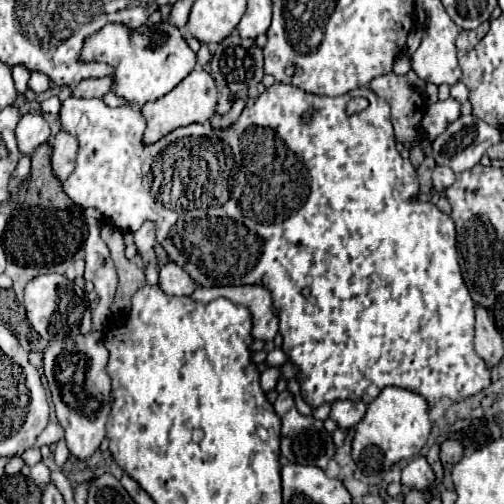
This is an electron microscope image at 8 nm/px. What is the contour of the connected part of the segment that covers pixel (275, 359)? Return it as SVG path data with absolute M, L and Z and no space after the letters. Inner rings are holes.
M273 349L273 351L269 351L265 365L267 367L281 367L285 361L287 361L287 355L283 353L283 349Z

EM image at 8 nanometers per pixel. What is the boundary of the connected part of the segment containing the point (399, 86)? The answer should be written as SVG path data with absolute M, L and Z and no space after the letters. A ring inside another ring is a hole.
M387 73L371 81L371 91L391 105L391 121L395 137L405 149L411 149L421 139L421 119L427 109L427 101L419 95L403 75Z

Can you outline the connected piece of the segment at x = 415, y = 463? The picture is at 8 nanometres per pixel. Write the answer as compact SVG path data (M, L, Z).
M417 457L409 465L403 467L401 483L409 485L411 489L417 489L417 491L429 491L435 483L435 473L423 457Z

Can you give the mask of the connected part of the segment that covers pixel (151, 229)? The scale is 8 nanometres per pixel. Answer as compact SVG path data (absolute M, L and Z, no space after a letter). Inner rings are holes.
M143 223L143 227L133 233L133 237L135 237L137 251L141 255L147 253L147 251L151 251L153 245L155 245L155 225L153 223Z

